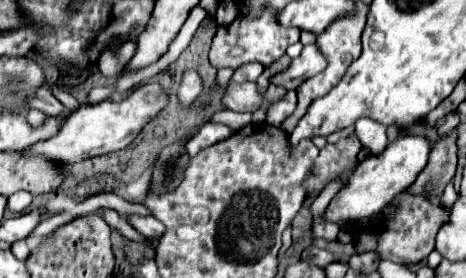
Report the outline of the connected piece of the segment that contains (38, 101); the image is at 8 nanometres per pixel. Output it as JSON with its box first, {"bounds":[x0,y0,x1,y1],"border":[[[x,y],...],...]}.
{"bounds":[26,82,64,116],"border":[[[46,82],[46,86],[42,86],[32,98],[28,98],[26,108],[36,108],[48,116],[56,116],[64,110],[64,106],[54,98],[54,94],[50,92],[50,84]]]}

